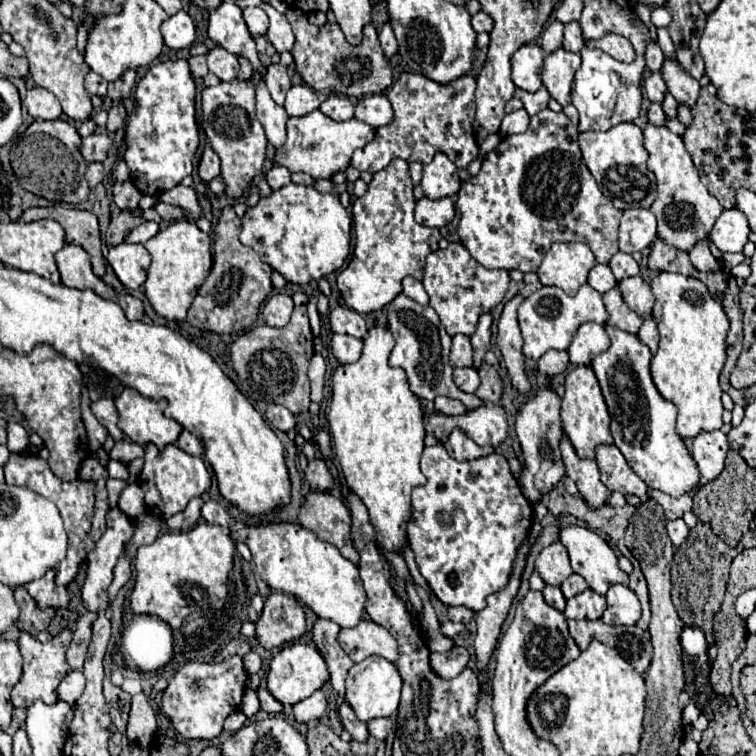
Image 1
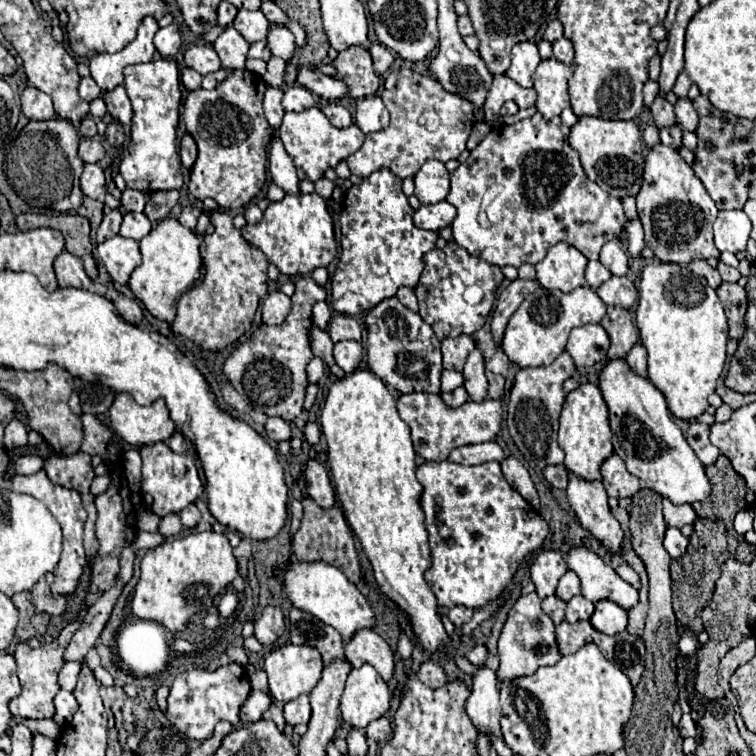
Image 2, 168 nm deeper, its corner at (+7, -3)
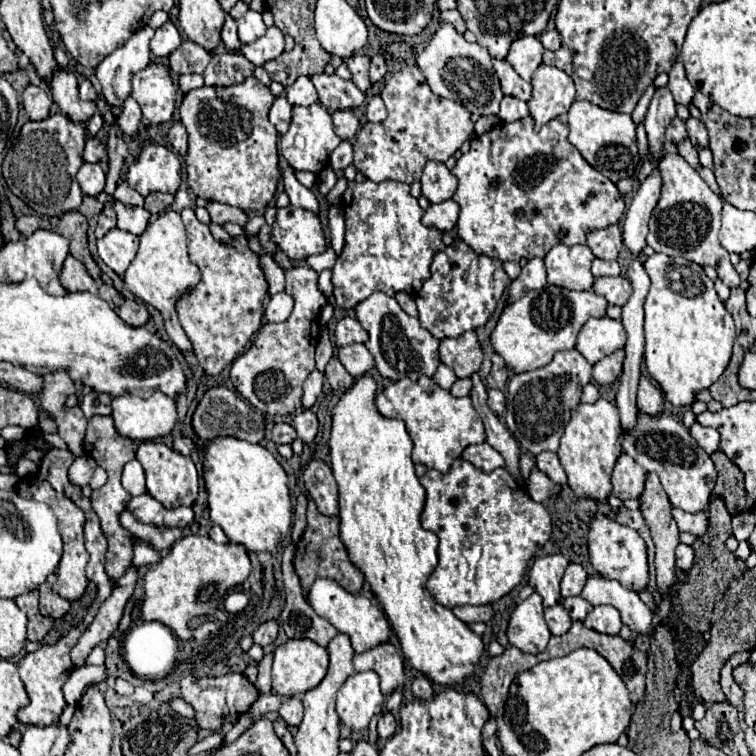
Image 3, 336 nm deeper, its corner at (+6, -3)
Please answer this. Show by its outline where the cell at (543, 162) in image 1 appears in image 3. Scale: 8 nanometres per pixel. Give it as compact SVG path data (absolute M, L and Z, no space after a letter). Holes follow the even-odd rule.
M527 116L517 122L499 122L489 132L471 140L469 152L465 152L451 170L459 178L453 200L459 202L461 214L457 222L459 236L475 250L499 260L519 262L533 256L545 256L555 244L585 244L587 234L597 228L617 224L625 212L623 196L615 184L597 172L581 156L581 152L567 142L567 126L557 118L547 122L539 132L533 130L533 120Z

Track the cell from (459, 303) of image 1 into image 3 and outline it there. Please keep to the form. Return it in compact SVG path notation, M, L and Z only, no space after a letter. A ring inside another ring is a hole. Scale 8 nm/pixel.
M455 240L443 252L437 252L431 264L431 278L417 292L415 304L419 310L419 322L437 340L449 336L461 336L467 330L483 326L511 284L511 278L503 270L503 262L485 254L473 252L463 240Z

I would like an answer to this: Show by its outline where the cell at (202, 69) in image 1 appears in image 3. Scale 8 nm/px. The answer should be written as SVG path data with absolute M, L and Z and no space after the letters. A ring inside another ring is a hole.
M183 74L179 78L179 88L181 92L189 92L189 90L195 90L195 88L201 88L203 86L203 76L201 74Z

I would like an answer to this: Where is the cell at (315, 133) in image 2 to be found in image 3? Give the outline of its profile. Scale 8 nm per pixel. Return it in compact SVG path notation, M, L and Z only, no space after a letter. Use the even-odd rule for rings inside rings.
M319 102L311 106L293 106L293 120L289 132L281 136L281 154L291 164L291 168L319 174L327 166L329 154L335 150L339 142L341 138L333 132L331 114L327 112L327 108L323 108Z

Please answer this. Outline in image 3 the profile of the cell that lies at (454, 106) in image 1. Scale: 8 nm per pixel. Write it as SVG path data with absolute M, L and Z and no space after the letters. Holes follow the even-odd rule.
M405 64L399 72L391 74L381 90L381 98L389 116L377 124L363 124L353 142L355 166L373 182L397 180L411 184L421 178L429 160L447 162L447 158L451 158L465 140L473 138L475 130L469 110L453 100L433 94L417 66Z

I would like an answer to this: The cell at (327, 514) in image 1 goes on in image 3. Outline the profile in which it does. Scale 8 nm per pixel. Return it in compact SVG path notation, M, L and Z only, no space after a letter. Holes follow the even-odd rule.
M309 500L309 506L307 506L307 528L303 532L303 538L299 540L297 544L297 552L295 552L295 572L301 580L301 588L303 588L303 596L307 598L309 594L309 588L313 586L313 582L317 578L329 578L329 580L335 580L337 584L341 584L343 590L351 592L351 594L357 594L363 586L363 576L361 572L351 564L347 552L345 552L345 546L339 538L339 518L335 516L323 516L317 512L315 508L315 502Z

